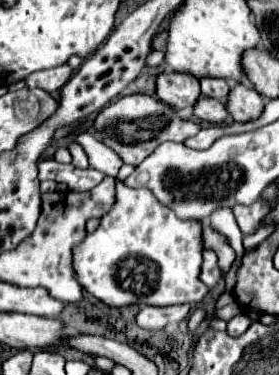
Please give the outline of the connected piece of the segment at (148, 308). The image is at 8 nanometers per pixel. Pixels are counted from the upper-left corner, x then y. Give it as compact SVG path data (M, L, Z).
M141 305L139 313L135 315L139 327L143 329L163 329L167 325L175 327L181 319L189 315L189 305L171 305L171 307L153 307L153 305Z

